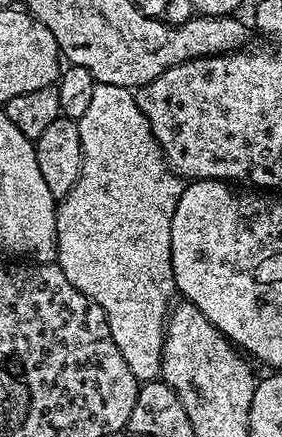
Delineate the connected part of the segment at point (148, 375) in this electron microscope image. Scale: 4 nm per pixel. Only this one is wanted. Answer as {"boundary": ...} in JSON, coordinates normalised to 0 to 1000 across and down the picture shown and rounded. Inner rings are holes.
{"boundary":[[[337,201],[323,247],[309,247],[287,272],[301,279],[298,307],[316,307],[316,389],[287,389],[301,416],[316,416],[316,462],[287,462],[301,416],[270,416],[206,469],[195,600],[280,668],[358,698],[383,725],[397,773],[489,876],[550,874],[574,863],[574,796],[610,682],[621,682],[606,554],[613,487],[660,419],[606,387],[521,265],[493,245],[457,243],[457,233],[387,233],[387,252],[372,252],[372,206]],[[401,416],[500,416],[500,426],[401,426]]]}

